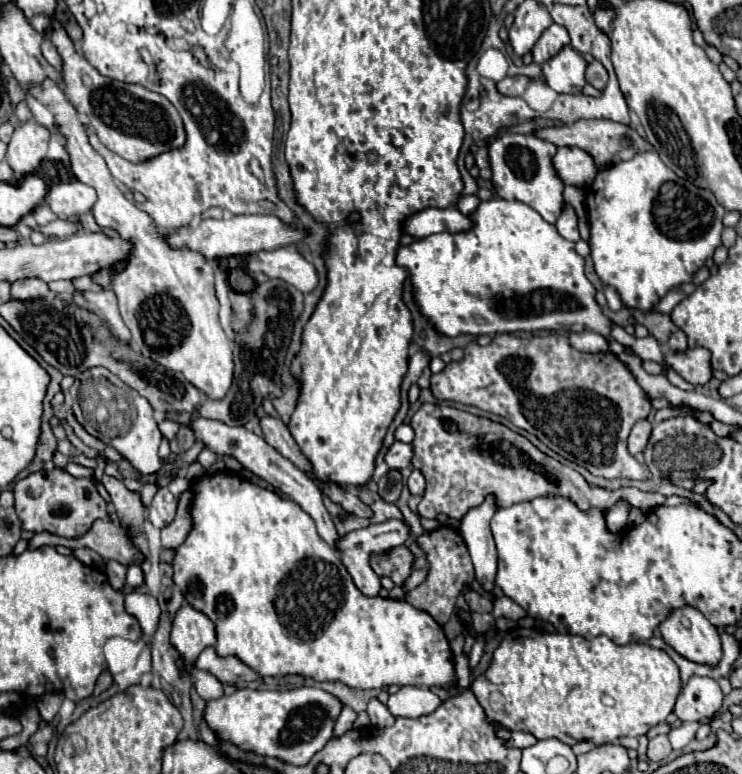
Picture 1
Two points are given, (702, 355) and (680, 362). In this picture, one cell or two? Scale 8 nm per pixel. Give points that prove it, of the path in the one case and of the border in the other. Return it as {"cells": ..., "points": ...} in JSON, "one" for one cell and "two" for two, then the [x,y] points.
{"cells":"one","points":[[690,361]]}

